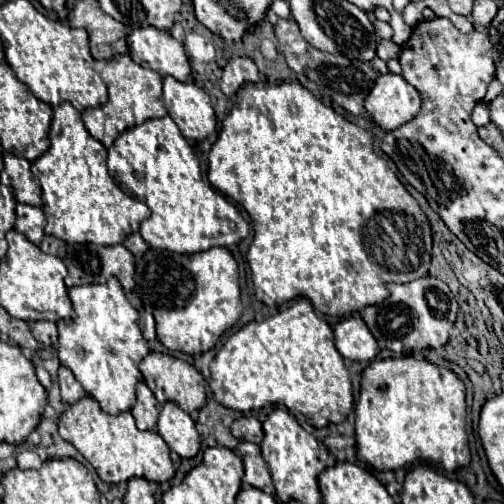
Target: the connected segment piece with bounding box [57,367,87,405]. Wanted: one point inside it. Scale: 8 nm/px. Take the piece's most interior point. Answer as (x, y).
(71, 391)

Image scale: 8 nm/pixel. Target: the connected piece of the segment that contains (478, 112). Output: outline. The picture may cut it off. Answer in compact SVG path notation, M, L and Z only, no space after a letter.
M479 101L477 105L475 105L475 109L473 109L473 123L477 125L477 127L483 127L483 125L487 125L491 119L489 119L489 107L487 107L487 103L483 103L483 101Z

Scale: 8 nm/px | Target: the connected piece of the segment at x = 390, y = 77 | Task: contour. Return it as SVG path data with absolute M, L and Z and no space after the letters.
M387 73L375 81L375 87L365 99L365 109L373 115L379 127L393 131L419 113L421 97L401 75Z

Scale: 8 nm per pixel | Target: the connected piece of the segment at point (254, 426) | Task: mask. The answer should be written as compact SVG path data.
M245 415L237 417L231 425L231 433L237 439L245 439L245 441L251 441L251 443L257 443L257 445L263 441L261 423L255 417L245 417Z

